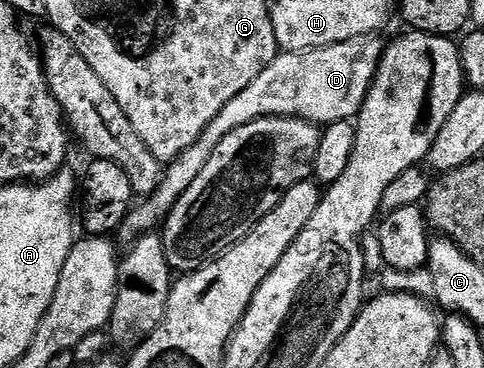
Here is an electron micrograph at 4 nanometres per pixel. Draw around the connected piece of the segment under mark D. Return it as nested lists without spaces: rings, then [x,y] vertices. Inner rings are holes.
[[[362,36],[349,42],[337,42],[333,46],[321,46],[313,50],[300,52],[280,51],[278,56],[233,98],[233,102],[225,105],[225,110],[205,126],[201,138],[197,142],[166,165],[163,179],[152,196],[136,203],[131,212],[123,220],[117,233],[118,239],[134,242],[141,234],[156,231],[166,221],[175,203],[189,190],[193,178],[205,170],[205,162],[217,150],[221,138],[241,126],[266,116],[296,116],[308,120],[310,124],[328,126],[343,121],[354,121],[359,115],[361,106],[371,89],[373,78],[379,69],[379,60],[383,56],[384,41],[375,36]]]

